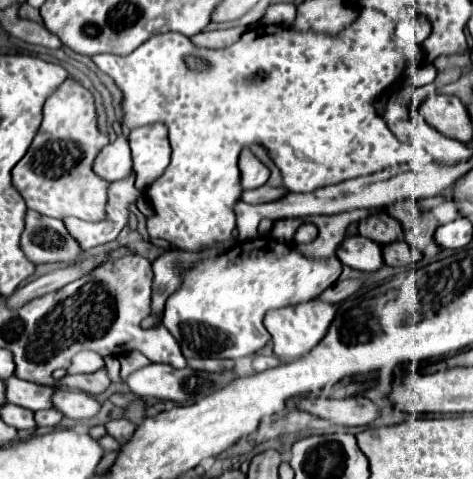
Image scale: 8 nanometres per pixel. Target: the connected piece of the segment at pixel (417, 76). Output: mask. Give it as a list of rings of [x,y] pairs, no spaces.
[[[426,63],[424,67],[410,67],[408,69],[408,83],[412,83],[412,85],[432,83],[434,77],[436,77],[436,69],[432,63]]]

